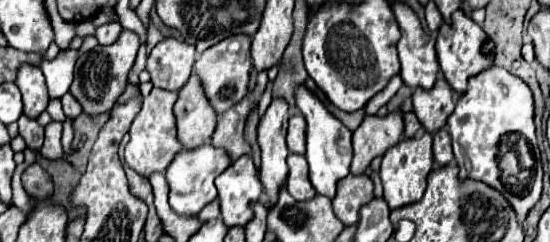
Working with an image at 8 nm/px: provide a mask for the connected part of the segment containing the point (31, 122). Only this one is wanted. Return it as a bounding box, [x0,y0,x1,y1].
[18,114,44,150]

